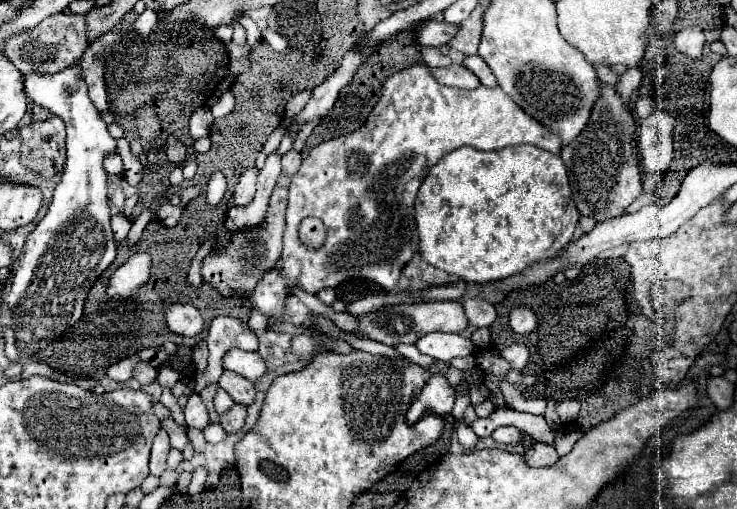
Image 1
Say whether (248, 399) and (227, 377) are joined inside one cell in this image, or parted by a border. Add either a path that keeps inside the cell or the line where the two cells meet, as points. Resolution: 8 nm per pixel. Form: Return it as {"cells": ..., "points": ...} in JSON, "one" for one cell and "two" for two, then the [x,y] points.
{"cells":"one","points":[[239,397]]}

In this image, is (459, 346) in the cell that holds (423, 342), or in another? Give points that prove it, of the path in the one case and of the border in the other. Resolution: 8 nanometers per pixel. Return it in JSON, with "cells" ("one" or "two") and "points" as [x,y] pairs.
{"cells":"one","points":[[449,339]]}

